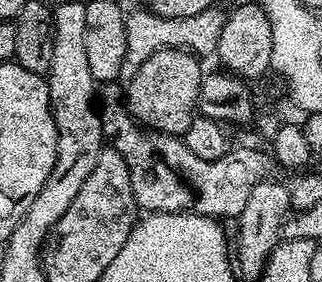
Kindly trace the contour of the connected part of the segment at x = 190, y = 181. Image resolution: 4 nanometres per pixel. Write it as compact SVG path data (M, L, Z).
M118 81L106 83L101 90L101 117L103 119L103 137L109 143L110 149L121 152L121 156L125 160L125 164L129 168L129 184L133 188L133 196L135 197L136 207L140 211L150 212L153 214L160 214L161 212L190 212L192 214L208 214L211 218L216 220L224 220L223 218L231 218L231 220L238 219L241 212L245 212L245 200L249 200L249 192L253 192L253 188L257 184L268 181L272 177L271 174L277 170L277 163L270 153L264 152L262 154L259 150L250 150L249 147L243 146L240 148L232 148L225 156L221 156L221 160L201 160L201 156L193 156L193 152L189 152L189 148L185 145L182 137L168 136L166 134L156 134L148 132L144 127L140 126L131 116L130 110L121 101L121 86Z

